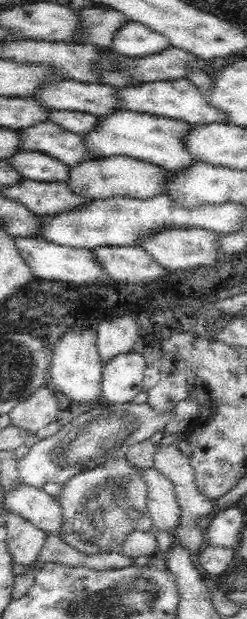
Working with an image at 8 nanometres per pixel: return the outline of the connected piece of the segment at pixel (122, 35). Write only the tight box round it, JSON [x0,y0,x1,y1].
[110,20,171,57]

